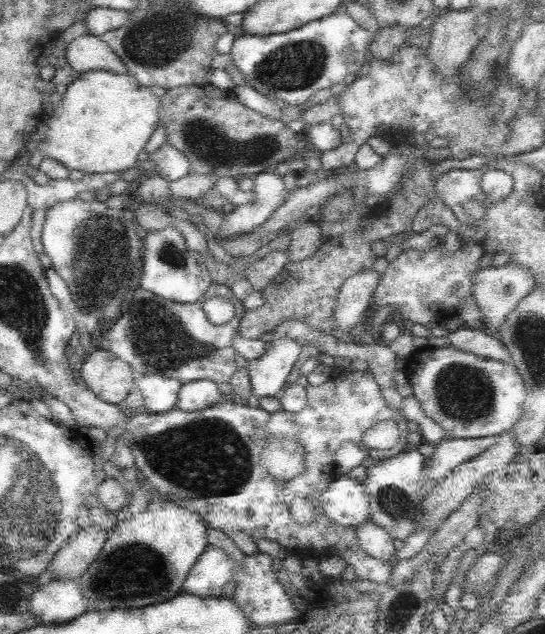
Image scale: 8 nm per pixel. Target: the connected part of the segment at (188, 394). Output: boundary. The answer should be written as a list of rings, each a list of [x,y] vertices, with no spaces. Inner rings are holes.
[[[196,380],[181,386],[177,394],[177,407],[188,412],[204,410],[223,398],[225,395],[214,381]]]

